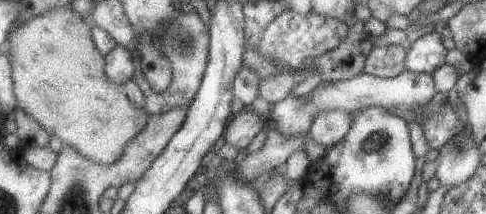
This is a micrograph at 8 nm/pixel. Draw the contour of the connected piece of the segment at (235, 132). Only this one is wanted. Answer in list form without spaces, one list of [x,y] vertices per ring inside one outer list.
[[[249,108],[243,109],[230,123],[225,134],[226,142],[244,151],[252,140],[265,130],[266,116],[258,116]]]

